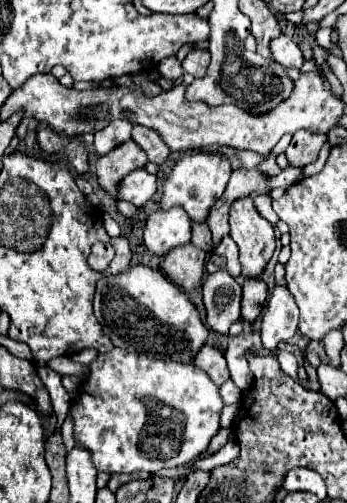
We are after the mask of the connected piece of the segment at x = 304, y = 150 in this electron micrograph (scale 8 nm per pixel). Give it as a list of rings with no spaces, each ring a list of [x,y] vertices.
[[[300,130],[300,134],[294,134],[290,146],[286,148],[286,158],[292,166],[306,166],[318,158],[320,148],[326,142],[326,134],[308,134]]]

